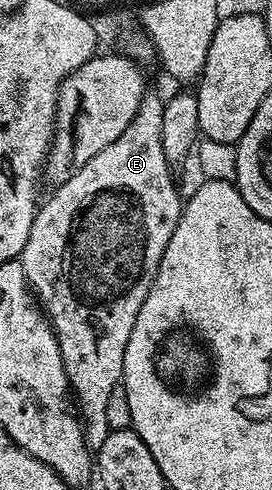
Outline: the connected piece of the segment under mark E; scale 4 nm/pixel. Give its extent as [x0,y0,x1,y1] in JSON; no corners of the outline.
[18,93,182,453]

